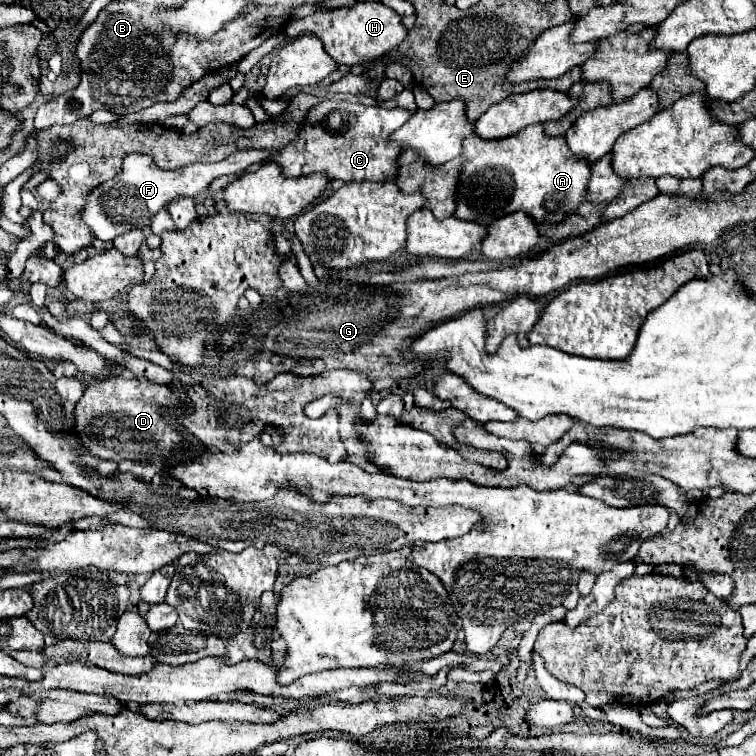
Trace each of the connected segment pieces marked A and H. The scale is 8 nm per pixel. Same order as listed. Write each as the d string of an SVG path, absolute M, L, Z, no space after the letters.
M530 125L512 137L494 141L470 135L464 139L462 157L466 163L460 177L454 217L484 227L514 211L528 213L536 223L560 223L560 219L566 219L580 207L588 189L588 161L572 155L564 135L546 135L544 125Z
M356 3L354 7L348 7L348 9L346 7L328 9L328 11L312 13L304 19L292 19L286 25L286 35L290 37L290 33L294 31L298 33L312 31L324 43L326 53L340 65L372 63L374 59L386 55L396 45L400 45L408 33L402 23L402 17L394 9L382 3Z

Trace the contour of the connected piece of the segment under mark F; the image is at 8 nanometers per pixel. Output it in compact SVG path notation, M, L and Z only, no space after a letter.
M238 151L218 163L210 163L210 165L208 163L192 163L182 169L160 171L148 155L130 153L124 159L122 173L110 181L106 181L104 185L96 187L96 191L90 193L88 203L84 207L86 213L82 215L82 219L84 219L84 223L88 223L88 227L92 227L92 231L96 233L96 237L100 241L112 241L114 237L118 237L134 227L144 227L144 223L148 219L152 219L152 215L156 215L166 203L174 201L176 197L180 197L180 195L196 197L216 177L242 173L254 163L266 163L268 155L272 155L272 153L268 153L268 151Z

